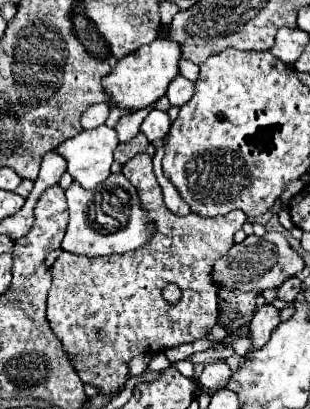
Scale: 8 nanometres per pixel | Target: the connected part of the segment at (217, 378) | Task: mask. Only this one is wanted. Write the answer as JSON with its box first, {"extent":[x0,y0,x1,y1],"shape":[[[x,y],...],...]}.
{"extent":[199,360,231,388],"shape":[[[219,360],[215,364],[207,364],[203,374],[199,376],[199,382],[205,388],[217,388],[217,386],[225,386],[227,380],[231,378],[231,370],[229,364],[225,360]]]}

